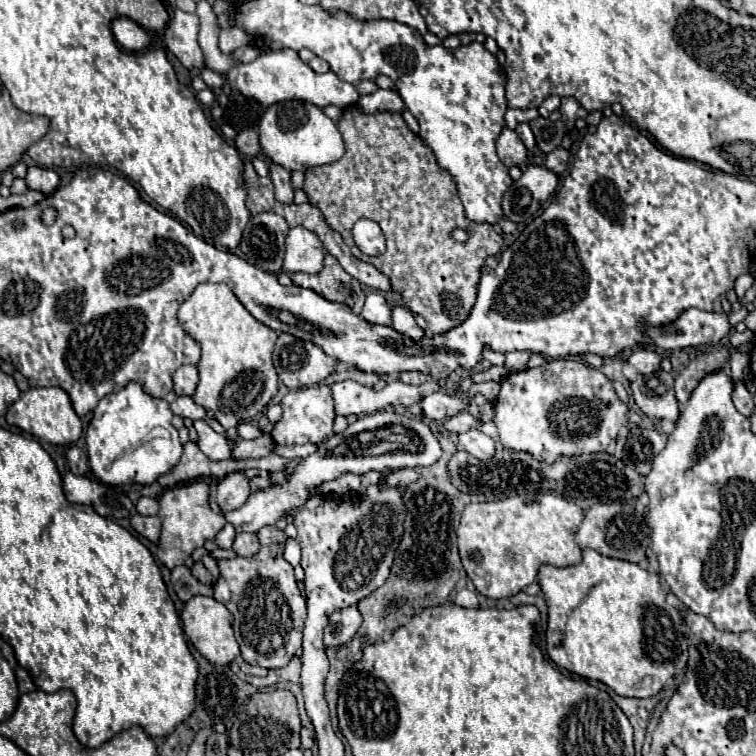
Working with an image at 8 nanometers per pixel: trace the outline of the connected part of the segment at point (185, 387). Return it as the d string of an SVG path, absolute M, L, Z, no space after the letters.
M181 365L173 373L173 391L175 395L193 395L197 387L197 367L195 365Z

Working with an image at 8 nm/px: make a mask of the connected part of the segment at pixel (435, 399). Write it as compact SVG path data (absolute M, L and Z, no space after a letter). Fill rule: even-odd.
M437 391L437 393L421 399L421 407L423 407L423 415L427 419L443 421L443 419L449 419L449 417L465 411L469 407L469 401L465 397L461 397L459 393L449 395L449 393Z

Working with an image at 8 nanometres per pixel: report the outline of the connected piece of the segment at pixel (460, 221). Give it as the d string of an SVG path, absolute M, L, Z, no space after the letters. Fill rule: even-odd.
M349 105L343 109L343 117L337 121L337 129L341 131L345 141L345 155L335 163L305 169L303 191L307 193L309 203L323 213L325 223L343 237L343 241L349 245L351 253L359 261L375 265L385 277L389 277L393 291L405 297L407 309L411 309L415 315L421 315L427 321L429 335L445 333L457 327L467 319L475 303L479 273L485 259L489 255L501 253L501 245L503 245L501 235L495 233L493 225L473 223L465 217L453 175L437 165L431 147L407 127L401 113L391 113L391 111L363 113L359 111L357 105ZM363 217L379 223L387 239L385 253L369 257L361 253L353 243L351 237L353 223ZM455 229L465 229L469 233L469 239L457 243L451 237Z

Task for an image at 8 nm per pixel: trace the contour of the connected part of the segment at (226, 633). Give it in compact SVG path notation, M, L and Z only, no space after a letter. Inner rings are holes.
M205 595L191 597L181 611L183 633L193 643L193 647L217 667L229 665L239 655L239 645L235 641L231 621L233 621L233 615L229 613L229 609L223 603L215 601L213 597L205 597Z

